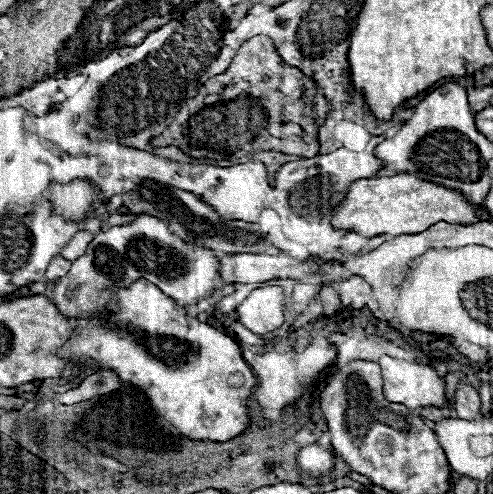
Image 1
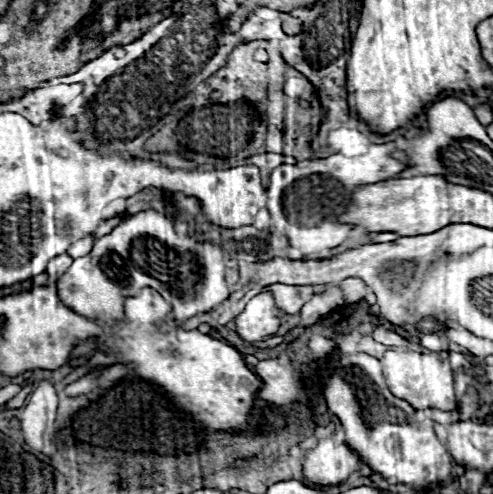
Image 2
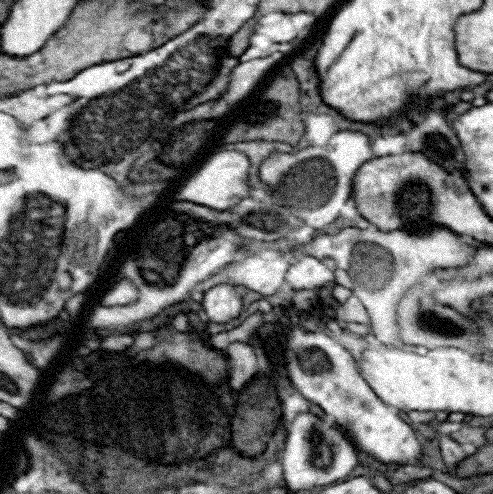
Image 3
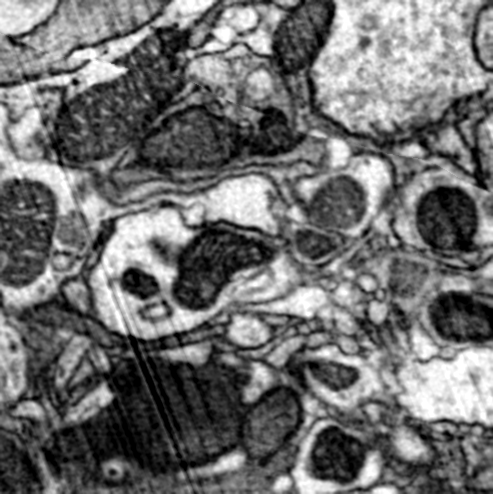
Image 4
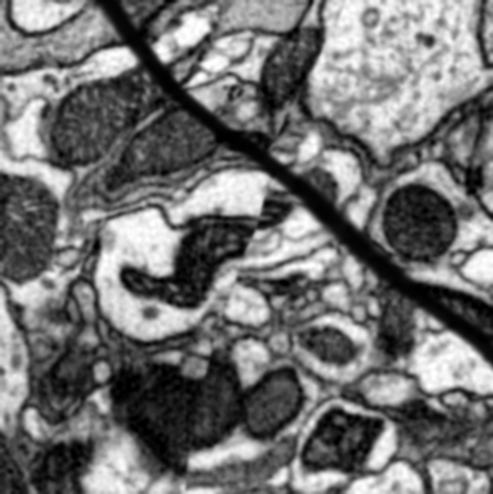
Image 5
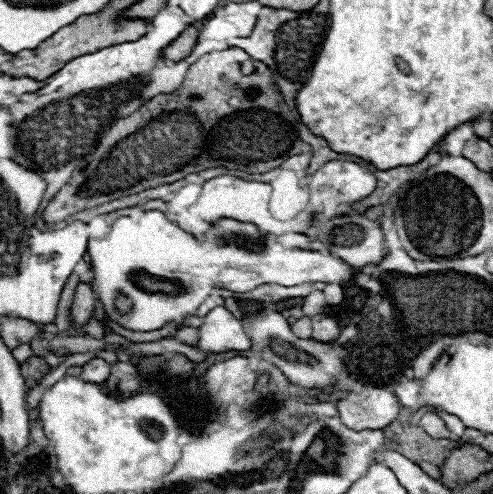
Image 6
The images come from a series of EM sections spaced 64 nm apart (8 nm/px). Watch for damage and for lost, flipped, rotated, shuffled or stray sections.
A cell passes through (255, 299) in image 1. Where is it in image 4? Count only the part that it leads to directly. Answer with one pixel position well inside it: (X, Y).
(246, 330)

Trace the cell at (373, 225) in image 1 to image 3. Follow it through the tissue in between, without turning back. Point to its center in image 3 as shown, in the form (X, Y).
(403, 190)

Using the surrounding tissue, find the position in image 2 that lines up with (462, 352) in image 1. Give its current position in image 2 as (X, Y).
(463, 343)

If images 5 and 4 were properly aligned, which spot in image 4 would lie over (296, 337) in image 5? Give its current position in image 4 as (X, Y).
(291, 359)

